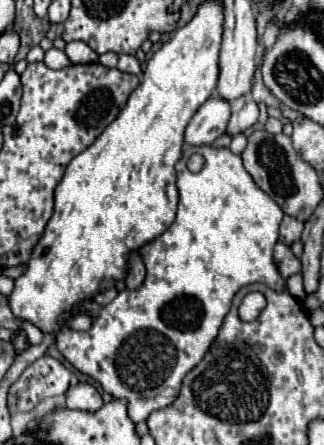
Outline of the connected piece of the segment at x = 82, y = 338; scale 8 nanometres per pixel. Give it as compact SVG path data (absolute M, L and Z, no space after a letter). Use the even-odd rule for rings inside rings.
M193 146L183 150L175 170L179 190L177 218L161 236L139 248L139 256L147 268L143 284L137 290L121 290L115 300L105 306L93 300L75 304L73 314L89 314L93 320L91 328L73 330L63 324L57 332L59 352L79 372L95 378L113 398L127 400L127 414L133 422L145 422L153 410L165 408L175 400L171 394L177 394L185 374L203 360L239 288L253 282L263 282L273 290L285 288L285 280L273 264L273 248L279 238L283 210L255 186L241 164L241 156L233 154L229 148ZM195 152L205 158L205 166L197 174L187 168L187 158Z

